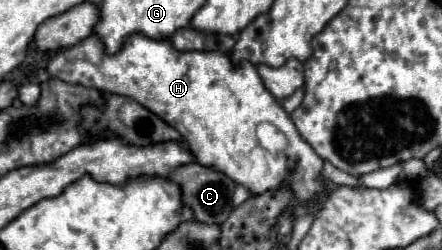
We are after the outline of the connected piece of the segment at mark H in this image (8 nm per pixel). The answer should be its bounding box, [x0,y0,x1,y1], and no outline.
[46,33,326,205]

